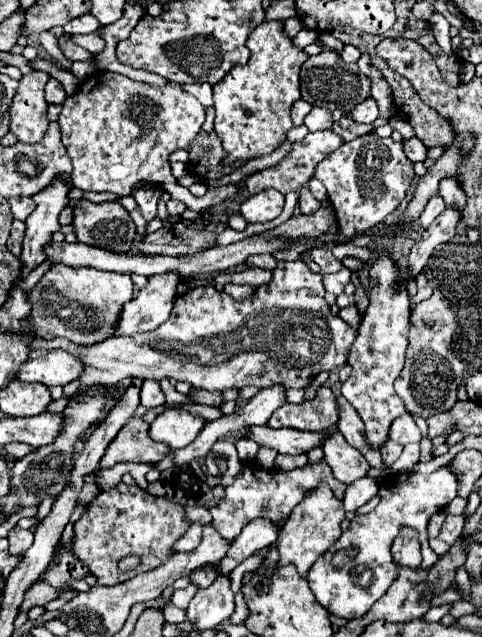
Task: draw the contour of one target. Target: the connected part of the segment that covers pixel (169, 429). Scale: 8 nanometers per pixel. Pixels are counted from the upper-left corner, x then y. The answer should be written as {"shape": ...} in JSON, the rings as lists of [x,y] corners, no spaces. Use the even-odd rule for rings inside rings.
{"shape":[[[167,409],[155,417],[149,427],[149,437],[157,443],[165,443],[171,451],[187,447],[197,433],[203,429],[205,421],[201,417],[189,415],[185,411]]]}

